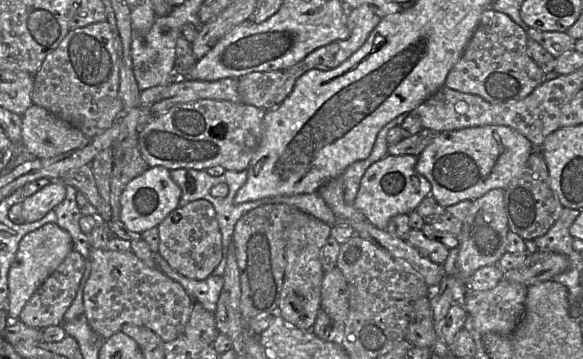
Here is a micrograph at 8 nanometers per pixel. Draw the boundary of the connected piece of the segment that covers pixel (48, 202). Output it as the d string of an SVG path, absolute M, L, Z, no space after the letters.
M51 181L35 194L23 200L23 224L41 220L50 210L60 204L66 196L66 185L62 181Z

